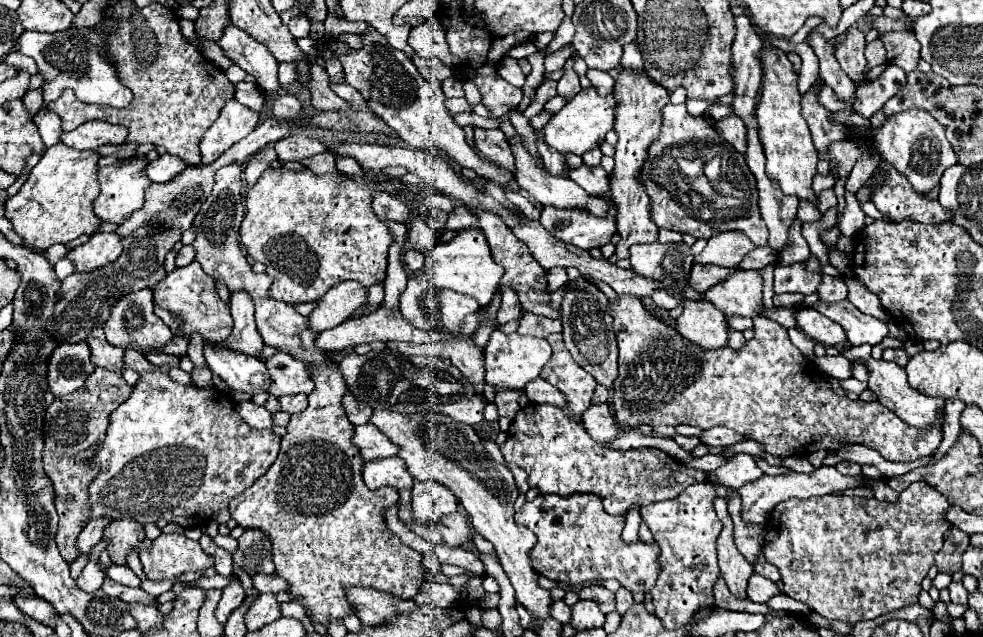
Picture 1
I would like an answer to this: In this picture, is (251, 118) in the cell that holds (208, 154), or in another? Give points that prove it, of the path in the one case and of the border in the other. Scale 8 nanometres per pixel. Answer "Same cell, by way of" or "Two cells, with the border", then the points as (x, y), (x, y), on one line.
Same cell, by way of (216, 145)

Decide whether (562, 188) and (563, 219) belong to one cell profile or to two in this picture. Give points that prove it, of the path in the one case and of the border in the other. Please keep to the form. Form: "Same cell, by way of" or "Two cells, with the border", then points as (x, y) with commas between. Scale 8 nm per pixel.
Two cells, with the border (543, 207), (550, 205), (563, 209), (585, 208), (596, 216), (605, 216), (605, 213), (608, 212), (609, 201), (595, 199), (593, 195)

